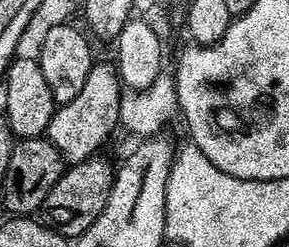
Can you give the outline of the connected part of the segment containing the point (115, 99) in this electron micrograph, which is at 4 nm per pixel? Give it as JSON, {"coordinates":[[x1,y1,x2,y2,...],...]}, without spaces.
{"coordinates":[[96,63,92,71,88,71,88,79,84,87,76,94,76,99,58,105,45,131,45,138,51,141,60,151,62,160,75,165,95,156,105,143,110,132,119,128,120,103,124,86,119,78,117,68,113,64]]}

